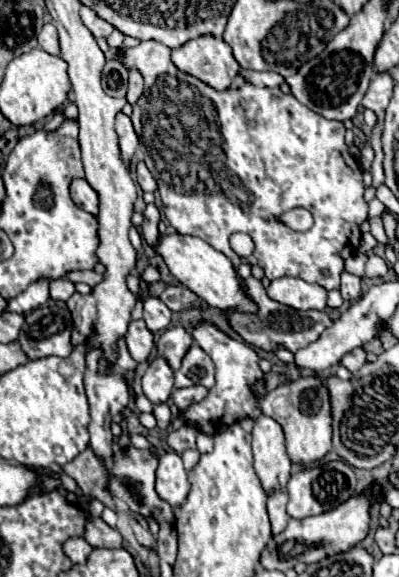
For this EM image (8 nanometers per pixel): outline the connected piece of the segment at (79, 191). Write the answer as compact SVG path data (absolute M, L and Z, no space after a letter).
M75 179L71 183L71 199L87 213L97 217L97 191L93 191L93 187L89 187L85 179Z

